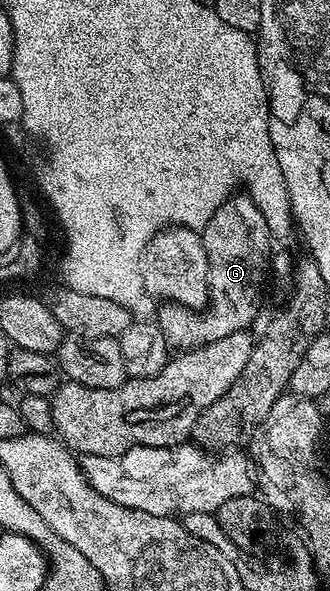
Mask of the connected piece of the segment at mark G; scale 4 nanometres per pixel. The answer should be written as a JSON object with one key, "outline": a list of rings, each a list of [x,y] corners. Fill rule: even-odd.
{"outline":[[[244,192],[233,193],[221,202],[203,228],[202,241],[208,257],[207,306],[198,311],[164,304],[154,315],[156,327],[169,347],[180,352],[194,350],[214,340],[222,340],[222,336],[251,327],[260,310],[260,301],[264,298],[264,273],[269,273],[270,259],[274,253],[274,238],[268,233],[266,218]]]}

